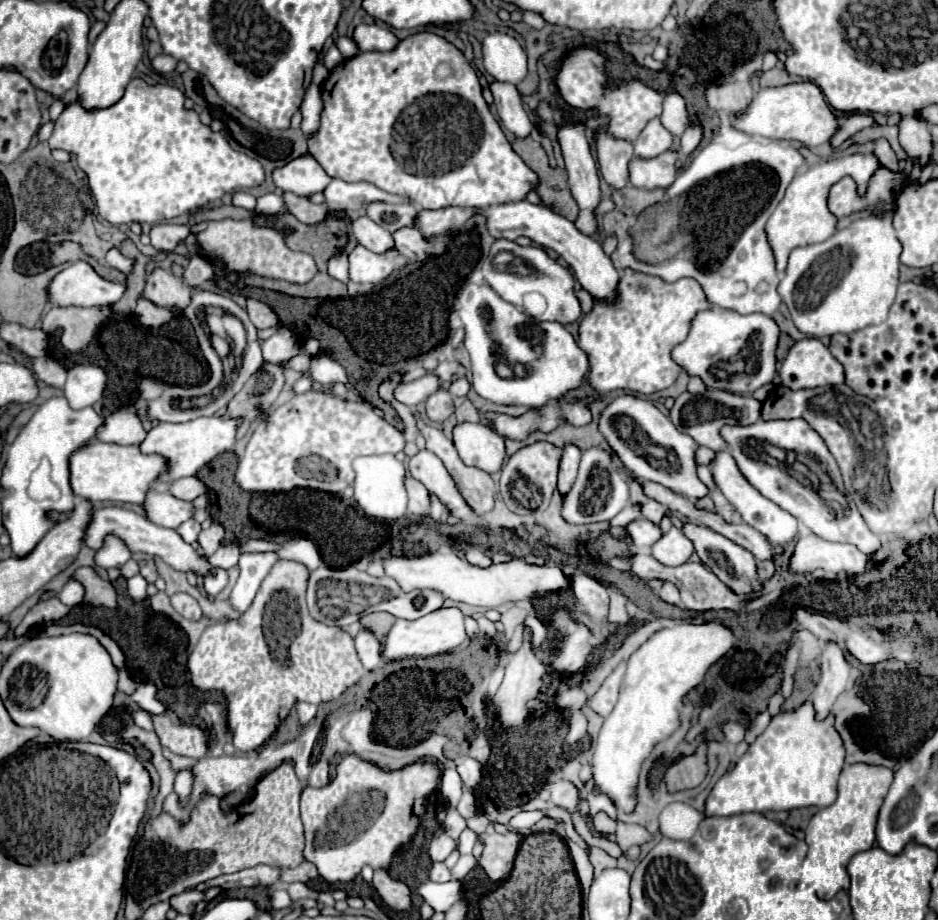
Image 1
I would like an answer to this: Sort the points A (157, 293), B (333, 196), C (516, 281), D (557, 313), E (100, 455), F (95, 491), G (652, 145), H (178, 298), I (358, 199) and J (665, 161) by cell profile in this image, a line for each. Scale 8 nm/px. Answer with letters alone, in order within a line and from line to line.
A H
B I
C D
E F
G
J

